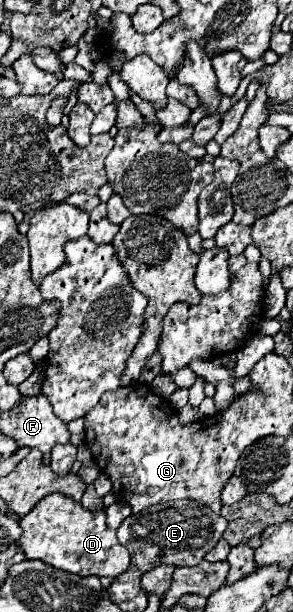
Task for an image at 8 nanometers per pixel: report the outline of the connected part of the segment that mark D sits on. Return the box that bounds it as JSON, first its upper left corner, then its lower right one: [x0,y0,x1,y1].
[19,493,129,579]

